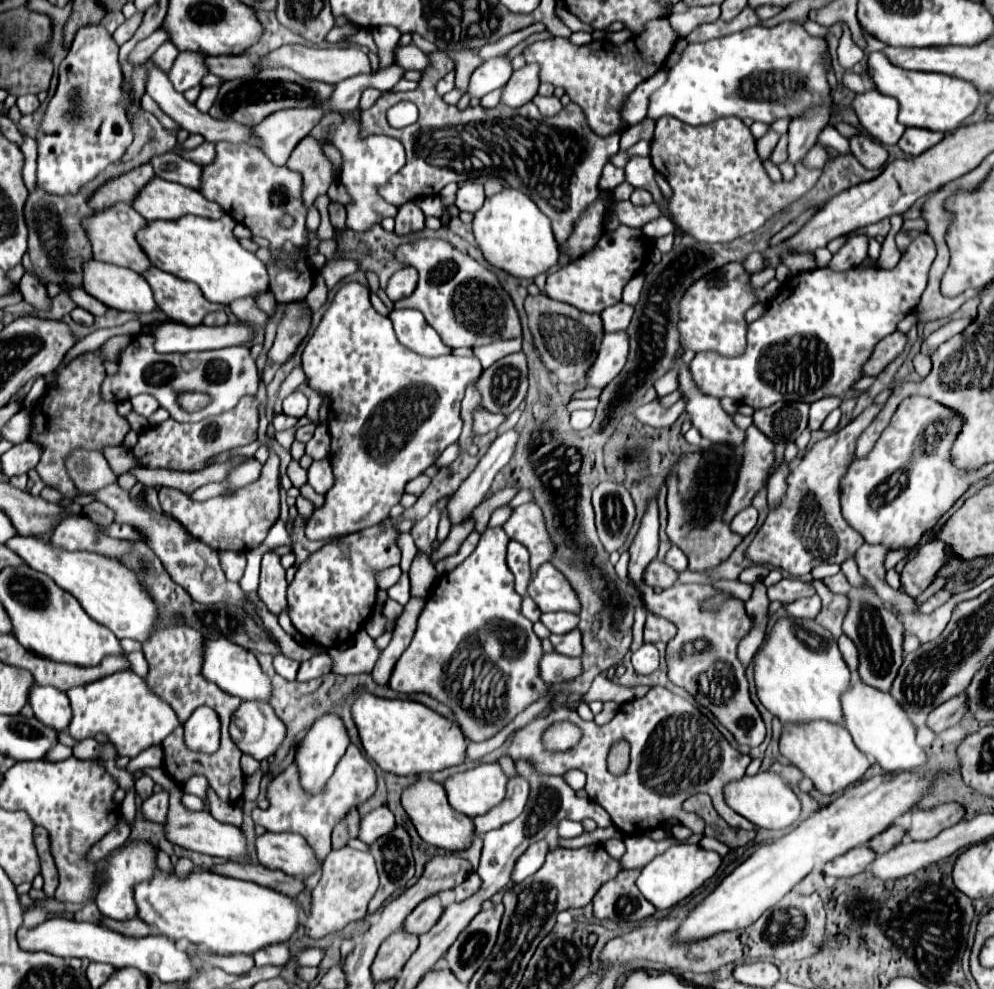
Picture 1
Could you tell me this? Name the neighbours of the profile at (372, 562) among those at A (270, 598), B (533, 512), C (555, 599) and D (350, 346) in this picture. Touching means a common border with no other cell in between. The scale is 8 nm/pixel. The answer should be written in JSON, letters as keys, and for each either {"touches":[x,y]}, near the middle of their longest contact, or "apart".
{"A":{"touches":[286,596]},"B":"apart","C":"apart","D":{"touches":[361,530]}}

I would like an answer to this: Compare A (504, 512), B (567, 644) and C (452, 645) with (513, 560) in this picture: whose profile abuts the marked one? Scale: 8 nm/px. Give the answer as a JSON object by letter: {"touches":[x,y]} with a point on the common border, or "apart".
{"A":"apart","B":"apart","C":{"touches":[511,570]}}

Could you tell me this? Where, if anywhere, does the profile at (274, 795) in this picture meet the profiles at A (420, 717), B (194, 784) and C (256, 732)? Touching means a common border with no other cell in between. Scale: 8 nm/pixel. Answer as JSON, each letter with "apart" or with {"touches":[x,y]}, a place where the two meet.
{"A":{"touches":[370,760]},"B":"apart","C":"apart"}

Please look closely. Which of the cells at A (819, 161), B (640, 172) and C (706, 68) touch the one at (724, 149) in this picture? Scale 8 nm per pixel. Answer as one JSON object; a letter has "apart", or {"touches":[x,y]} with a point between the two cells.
{"A":{"touches":[809,168]},"B":{"touches":[653,166]},"C":{"touches":[699,124]}}

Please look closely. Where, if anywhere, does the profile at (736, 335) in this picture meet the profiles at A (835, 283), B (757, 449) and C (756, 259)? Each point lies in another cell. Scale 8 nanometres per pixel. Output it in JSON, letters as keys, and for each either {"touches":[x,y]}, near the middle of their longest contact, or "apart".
{"A":{"touches":[726,354]},"B":"apart","C":{"touches":[744,268]}}

